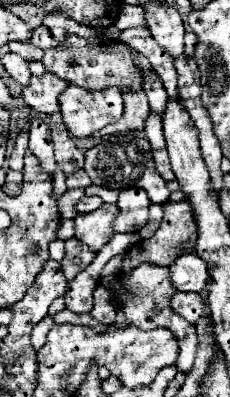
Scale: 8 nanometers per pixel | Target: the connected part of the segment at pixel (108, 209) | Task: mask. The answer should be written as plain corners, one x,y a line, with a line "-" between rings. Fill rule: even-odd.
104,204
94,212
88,214
78,214
74,218
76,222
76,238
90,246
90,250
98,252
116,232
112,230
112,220
118,216
116,204

